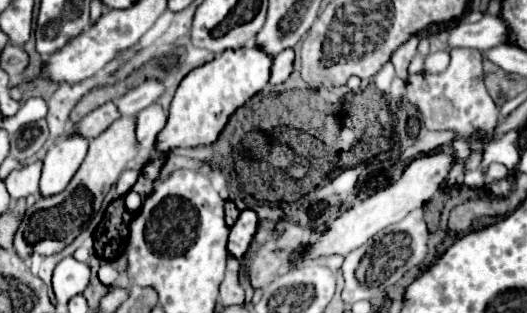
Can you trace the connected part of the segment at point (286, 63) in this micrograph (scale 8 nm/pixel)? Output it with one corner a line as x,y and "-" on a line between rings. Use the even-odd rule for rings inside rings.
286,49
286,51
278,53
278,55
272,59
270,83
272,83
272,85
284,83
284,81
290,77
290,73
292,73
292,63
294,63
294,51
292,51
292,49

